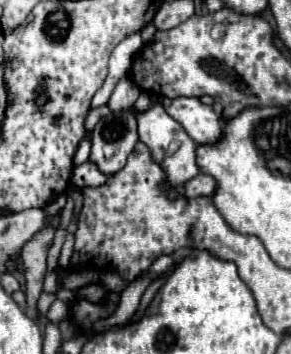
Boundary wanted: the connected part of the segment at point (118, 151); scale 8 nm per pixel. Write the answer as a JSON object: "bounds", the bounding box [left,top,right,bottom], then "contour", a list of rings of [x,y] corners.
{"bounds":[89,110,139,176],"contour":[[[131,110],[111,112],[99,120],[91,138],[93,148],[89,160],[95,162],[101,172],[111,176],[125,166],[131,150],[139,140],[137,120]]]}

